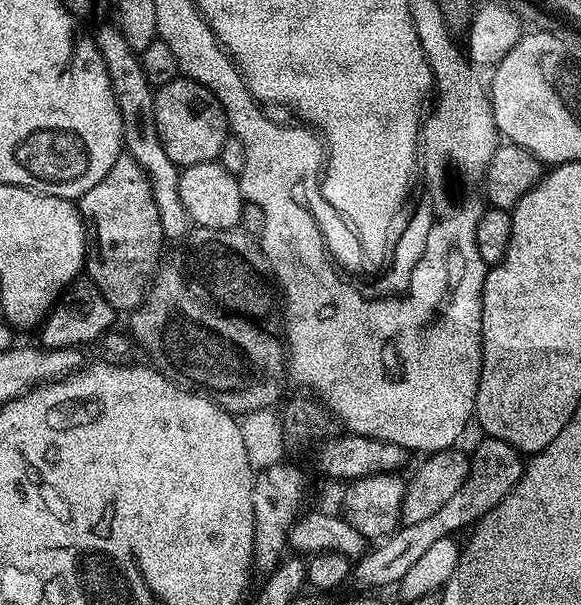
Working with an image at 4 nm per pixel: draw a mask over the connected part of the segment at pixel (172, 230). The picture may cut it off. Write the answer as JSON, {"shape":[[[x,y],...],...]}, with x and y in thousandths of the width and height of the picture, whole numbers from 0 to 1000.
{"shape":[[[196,38],[191,40],[174,41],[170,55],[162,55],[160,64],[181,102],[181,116],[188,116],[188,136],[194,142],[194,155],[212,203],[212,243],[217,256],[227,258],[256,294],[263,327],[270,334],[270,354],[277,354],[277,380],[282,392],[289,398],[308,395],[313,398],[330,382],[332,372],[318,347],[318,334],[312,331],[308,312],[312,281],[294,266],[291,255],[284,255],[284,241],[277,241],[267,200],[267,154],[256,129],[250,129],[241,88],[229,76],[222,76],[208,46]]]}

